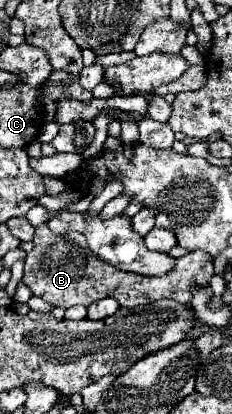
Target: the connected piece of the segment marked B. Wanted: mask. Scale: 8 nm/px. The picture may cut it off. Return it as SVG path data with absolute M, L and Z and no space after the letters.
M41 225L35 229L33 245L33 251L25 257L25 271L21 283L27 285L33 295L63 309L73 305L87 307L103 297L115 297L121 307L137 307L167 297L179 301L181 305L191 305L193 285L203 279L203 289L209 287L209 281L214 274L214 259L200 249L177 259L175 267L169 273L159 277L147 277L137 273L125 273L113 269L113 265L105 261L97 261L97 257L89 253L89 247L85 245L85 237L81 237L81 233L55 235L47 225Z

